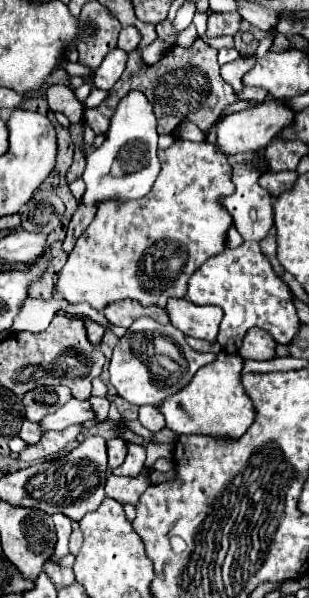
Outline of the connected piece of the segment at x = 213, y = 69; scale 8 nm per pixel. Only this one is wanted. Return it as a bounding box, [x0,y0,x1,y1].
[84,38,268,136]

